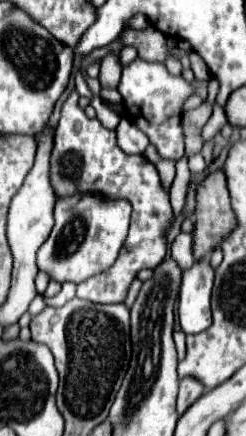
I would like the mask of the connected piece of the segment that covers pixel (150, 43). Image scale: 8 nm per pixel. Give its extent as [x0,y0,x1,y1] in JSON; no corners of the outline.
[121,25,169,62]

